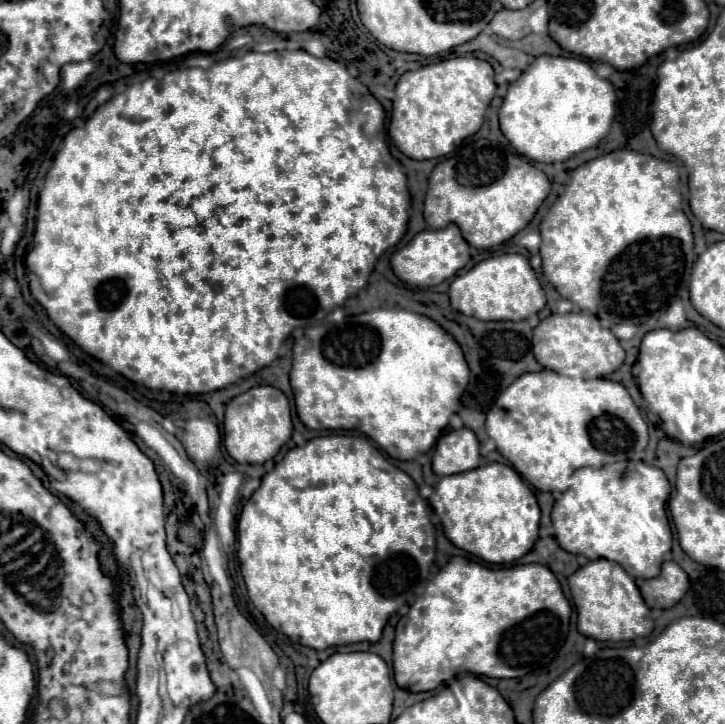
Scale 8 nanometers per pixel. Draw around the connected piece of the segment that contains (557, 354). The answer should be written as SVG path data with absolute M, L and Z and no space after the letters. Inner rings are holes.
M570 312L570 314L552 314L544 318L532 336L532 352L540 366L564 374L564 376L580 376L580 378L598 378L608 376L624 364L624 350L616 336L600 326L598 318L586 312Z

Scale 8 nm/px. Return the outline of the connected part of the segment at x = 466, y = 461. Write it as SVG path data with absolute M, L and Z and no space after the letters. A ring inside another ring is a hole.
M468 428L450 430L440 436L434 456L432 470L438 476L460 474L480 464L480 442L476 434Z

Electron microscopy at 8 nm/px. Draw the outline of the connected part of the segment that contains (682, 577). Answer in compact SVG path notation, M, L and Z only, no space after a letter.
M668 560L662 564L662 570L656 578L642 580L640 592L650 608L670 608L680 602L688 586L688 574L676 562Z

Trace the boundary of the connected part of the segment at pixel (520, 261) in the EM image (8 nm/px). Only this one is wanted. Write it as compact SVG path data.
M502 254L478 262L452 280L448 296L454 310L476 320L526 320L546 304L546 294L528 264L528 258L520 254Z

